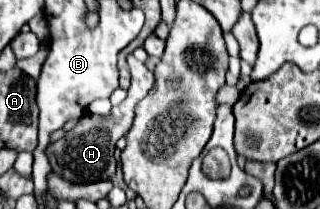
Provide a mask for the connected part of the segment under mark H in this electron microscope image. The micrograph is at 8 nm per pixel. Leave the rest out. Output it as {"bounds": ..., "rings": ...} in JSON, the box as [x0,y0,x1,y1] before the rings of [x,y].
{"bounds":[48,54,155,183],"rings":[[[132,54],[127,56],[127,63],[131,74],[128,97],[118,107],[112,107],[112,113],[106,117],[90,115],[82,119],[80,127],[74,127],[70,133],[66,133],[64,139],[58,139],[48,147],[52,171],[62,179],[68,179],[72,183],[94,183],[94,181],[106,181],[116,173],[116,159],[114,159],[116,141],[130,131],[138,101],[142,101],[148,95],[148,91],[155,83],[154,73]]]}

